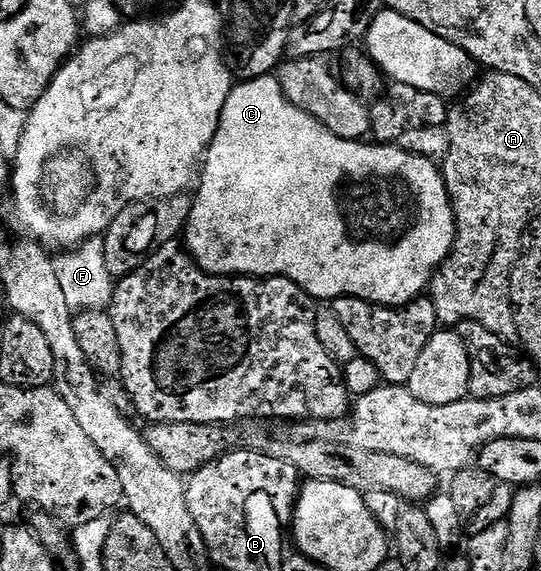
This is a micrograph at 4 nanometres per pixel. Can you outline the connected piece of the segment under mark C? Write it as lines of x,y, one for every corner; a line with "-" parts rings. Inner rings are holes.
275,75
259,76
253,80
245,80
237,83
233,87
230,98
226,98
226,106
222,110
222,118
218,130
212,139
212,145
208,147
208,155
205,156
202,165
202,171
198,176
198,187
194,192
192,201
192,213
188,219
188,227
186,229
186,247
188,253
192,255
196,265
203,272
209,272
211,276
254,276
257,278
267,278
269,276
284,276
288,280
294,281
298,286
302,286
302,290
306,290
309,296
320,302
331,302
337,300
339,296
357,296
363,300
368,300
372,304
385,304
388,308
402,308
412,300
421,299
420,292
429,287
432,283
432,275
436,269
444,263
448,255
452,253
452,247
456,241
456,219
452,213
452,199
448,197
448,188
444,185
444,174
439,163
427,160
426,157
420,157
418,154
408,153
406,150
397,147
395,144
378,144
375,142
365,142
364,140
347,140
346,138
338,138
338,134
334,134
326,126
322,126
322,122
318,122
318,118
314,118
310,114
306,114
306,110
298,110
298,106
294,106
286,98
286,94
282,94
282,86
277,82

